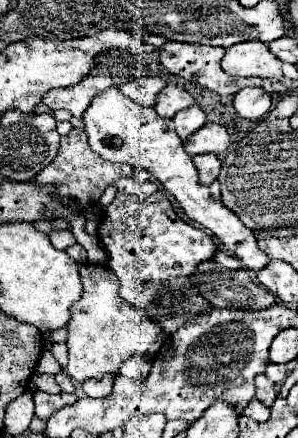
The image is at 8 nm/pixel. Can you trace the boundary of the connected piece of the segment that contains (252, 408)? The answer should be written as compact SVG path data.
M253 398L253 400L247 404L247 408L245 408L243 414L249 416L251 420L255 420L255 422L265 422L265 420L269 418L269 408L263 406L257 398Z

